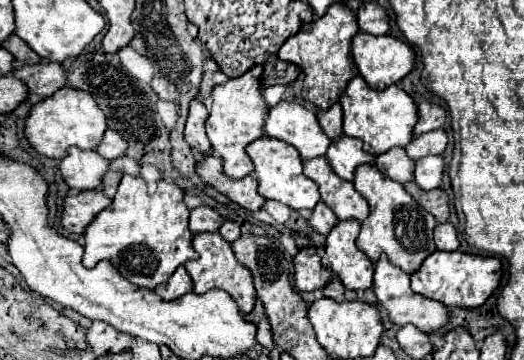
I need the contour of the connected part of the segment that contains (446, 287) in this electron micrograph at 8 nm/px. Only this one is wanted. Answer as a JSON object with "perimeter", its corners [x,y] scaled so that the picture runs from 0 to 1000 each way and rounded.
{"perimeter":[[[840,619],[828,631],[828,675],[832,675],[832,692],[840,697],[828,697],[821,714],[813,714],[798,758],[782,764],[790,814],[802,814],[817,831],[832,831],[851,853],[882,853],[882,858],[916,853],[939,819],[939,808],[954,792],[954,775],[958,775],[954,725],[947,714],[920,714],[920,708],[912,714],[912,708],[870,697],[874,658],[863,619]]]}

